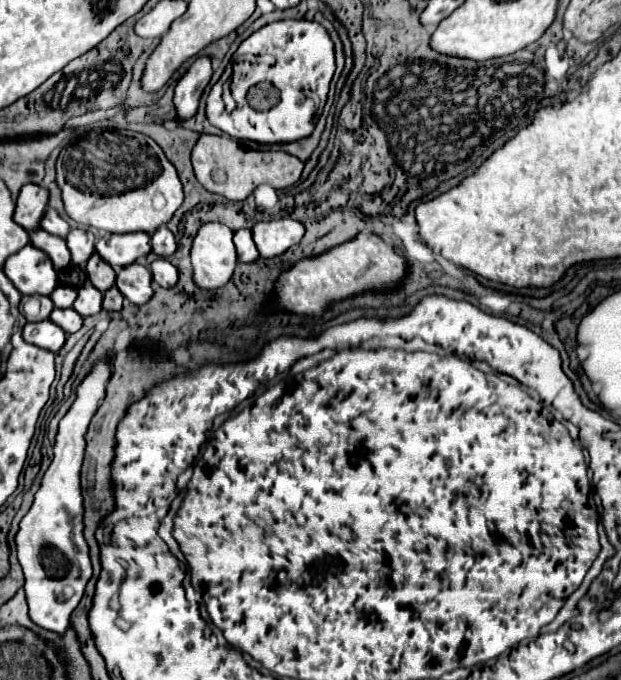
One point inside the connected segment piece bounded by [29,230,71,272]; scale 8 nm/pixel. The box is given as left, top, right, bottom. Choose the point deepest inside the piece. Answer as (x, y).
(55, 247)

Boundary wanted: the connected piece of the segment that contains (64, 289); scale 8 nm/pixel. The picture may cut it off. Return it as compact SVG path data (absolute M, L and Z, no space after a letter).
M57 286L49 298L53 300L55 308L71 308L77 298L77 292L69 286Z

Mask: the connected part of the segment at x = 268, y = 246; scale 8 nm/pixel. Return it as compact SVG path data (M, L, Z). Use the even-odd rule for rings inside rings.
M293 218L257 222L253 226L253 240L263 258L273 258L283 254L287 248L295 246L303 234L305 226Z

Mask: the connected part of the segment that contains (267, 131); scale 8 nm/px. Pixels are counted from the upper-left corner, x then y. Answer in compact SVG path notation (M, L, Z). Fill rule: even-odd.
M305 18L271 22L253 32L234 55L241 56L241 60L233 62L231 74L231 90L237 106L229 114L223 106L221 92L213 88L205 106L207 120L231 138L253 140L257 144L297 142L311 136L327 102L329 82L335 74L335 48L325 26ZM297 70L303 70L303 96ZM273 88L279 90L279 102L273 98Z

